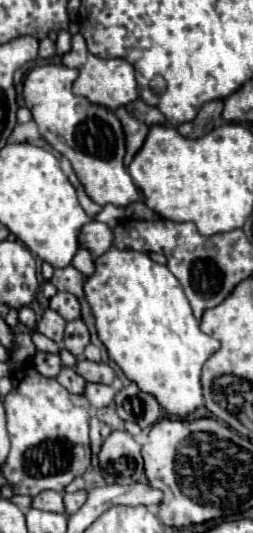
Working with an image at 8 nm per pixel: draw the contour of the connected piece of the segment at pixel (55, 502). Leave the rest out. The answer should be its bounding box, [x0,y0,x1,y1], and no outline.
[30,490,64,512]

